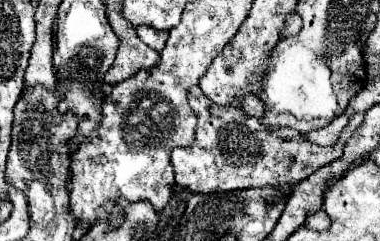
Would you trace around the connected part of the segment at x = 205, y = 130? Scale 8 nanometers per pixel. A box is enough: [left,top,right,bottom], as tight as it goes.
[170,86,364,194]

